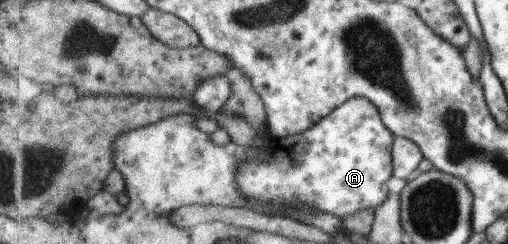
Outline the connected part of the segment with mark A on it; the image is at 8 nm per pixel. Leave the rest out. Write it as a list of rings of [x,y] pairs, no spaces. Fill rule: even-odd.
[[[357,98],[354,100],[348,100],[346,104],[334,110],[329,116],[322,118],[320,123],[314,127],[310,127],[305,133],[300,135],[293,135],[286,139],[272,138],[268,141],[270,150],[273,152],[274,158],[268,163],[266,161],[251,161],[241,167],[237,180],[241,191],[251,200],[253,208],[259,213],[268,213],[269,215],[282,215],[279,212],[279,208],[284,203],[302,203],[309,207],[315,208],[315,211],[322,211],[332,213],[343,218],[348,215],[353,215],[355,212],[371,209],[372,207],[378,208],[388,198],[390,192],[388,191],[388,180],[393,174],[393,144],[395,143],[395,136],[393,132],[384,124],[381,118],[381,113],[378,111],[376,105],[372,104],[368,98]]]

